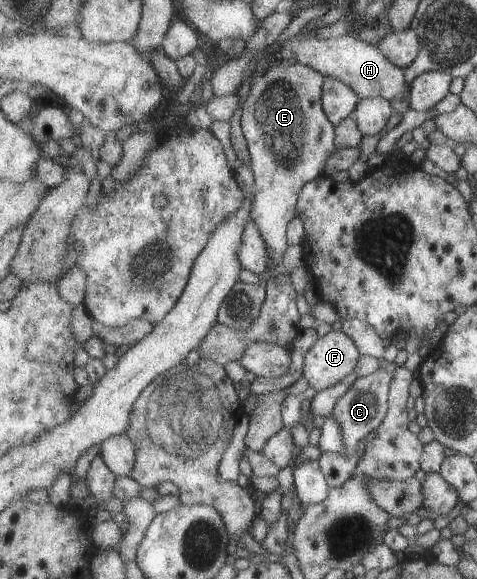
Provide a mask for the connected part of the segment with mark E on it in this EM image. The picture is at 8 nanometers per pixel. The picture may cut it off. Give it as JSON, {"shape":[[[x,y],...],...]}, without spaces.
{"shape":[[[276,59],[267,69],[264,76],[252,85],[246,101],[243,103],[243,130],[248,140],[253,162],[251,169],[254,175],[254,197],[251,219],[260,228],[265,239],[271,262],[268,271],[274,271],[288,249],[286,229],[290,221],[297,217],[300,191],[316,177],[322,175],[325,161],[339,148],[336,145],[337,126],[331,122],[323,106],[323,85],[327,77],[320,71],[296,63],[281,65]]]}

